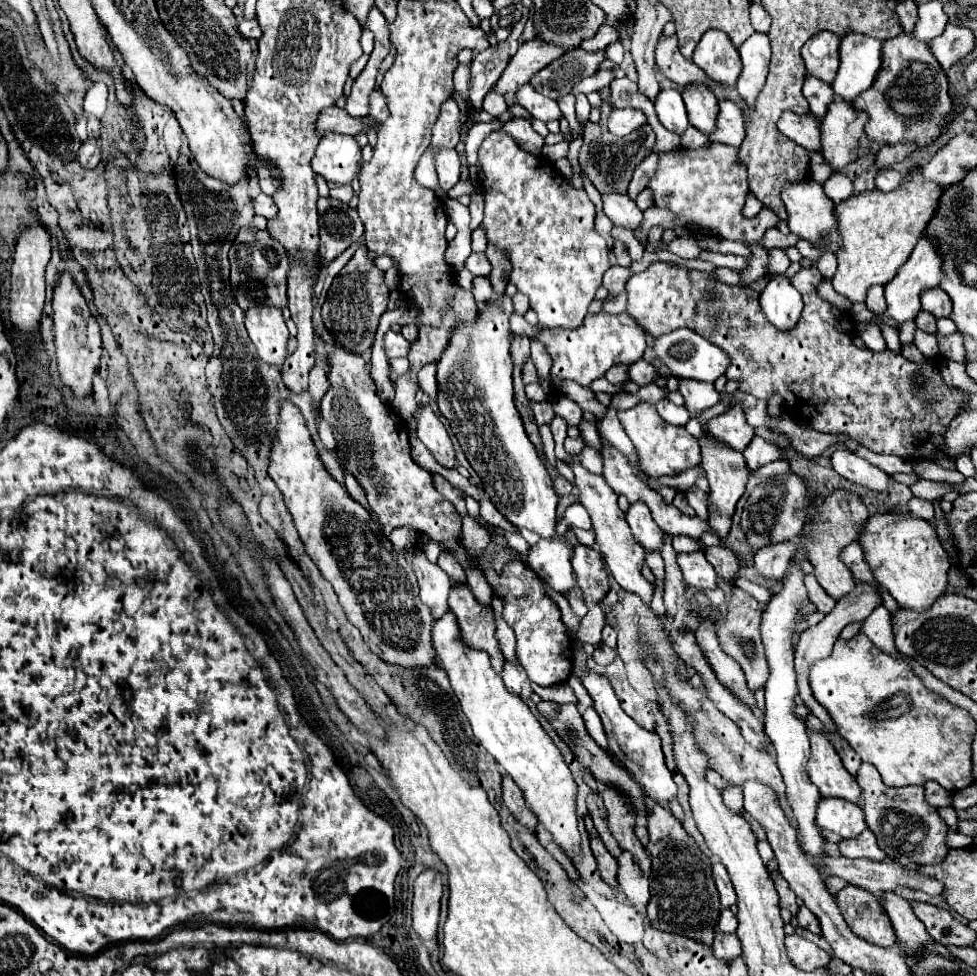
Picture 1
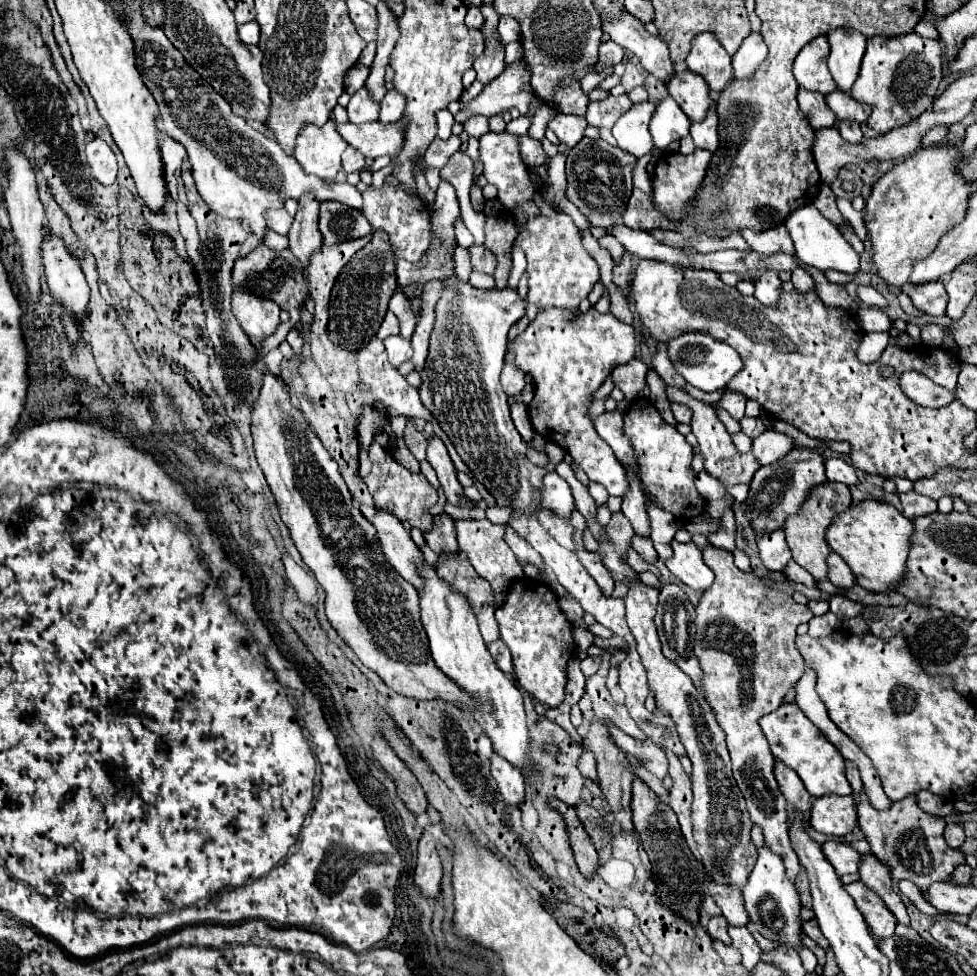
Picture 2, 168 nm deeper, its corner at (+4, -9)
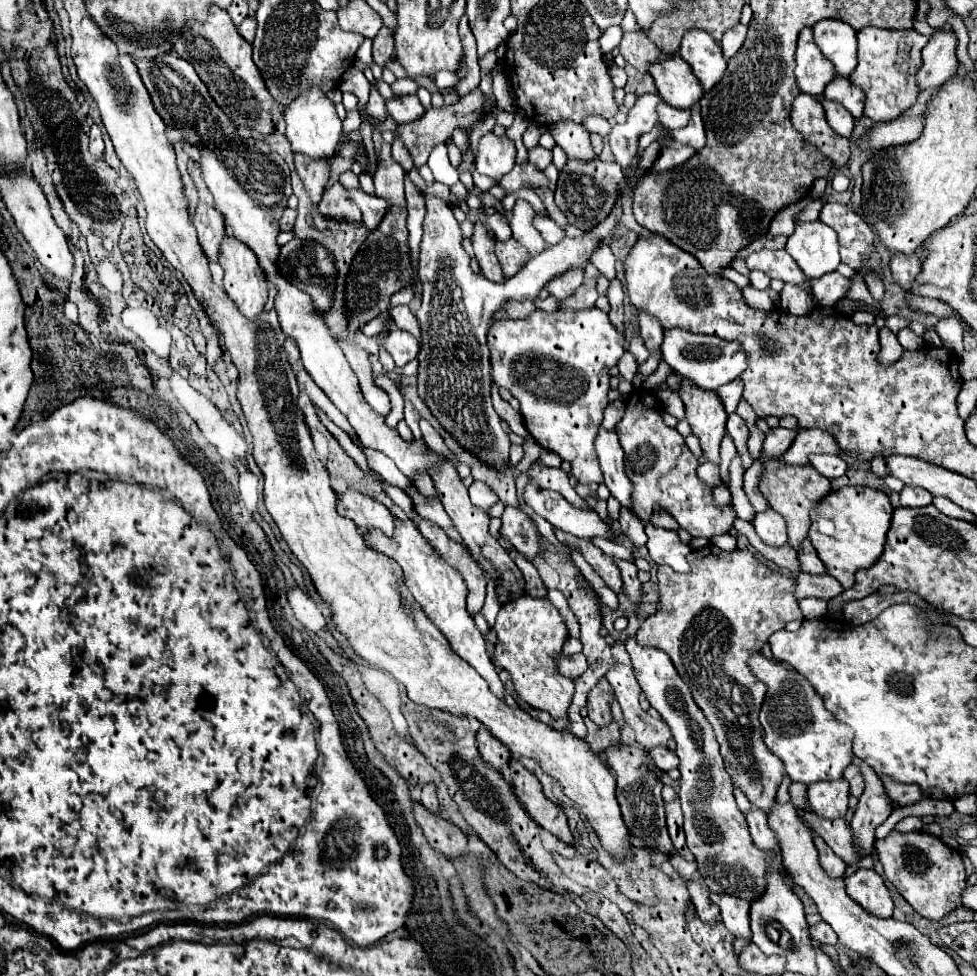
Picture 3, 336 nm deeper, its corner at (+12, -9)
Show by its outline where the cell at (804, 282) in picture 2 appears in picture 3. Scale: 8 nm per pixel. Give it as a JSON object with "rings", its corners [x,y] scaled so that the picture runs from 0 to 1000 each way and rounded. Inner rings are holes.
{"rings":[[[803,291],[799,297],[799,318],[822,324],[834,316],[832,299],[828,295],[814,295],[812,291]]]}

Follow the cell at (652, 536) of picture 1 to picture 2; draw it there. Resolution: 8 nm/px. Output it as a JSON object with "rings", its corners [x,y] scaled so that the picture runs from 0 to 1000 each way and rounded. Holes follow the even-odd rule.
{"rings":[[[640,480],[640,484],[642,484],[642,492],[644,492],[644,502],[638,508],[636,523],[644,531],[650,547],[664,549],[666,547],[666,537],[664,537],[664,529],[662,529],[662,520],[660,520],[658,500],[652,492],[650,480]]]}

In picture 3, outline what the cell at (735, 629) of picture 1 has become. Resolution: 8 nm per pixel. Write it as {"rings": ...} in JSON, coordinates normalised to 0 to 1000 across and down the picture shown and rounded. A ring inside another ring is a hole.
{"rings":[[[726,557],[718,564],[709,564],[703,574],[707,578],[705,588],[695,588],[683,580],[675,580],[675,625],[654,641],[650,654],[654,656],[654,660],[670,662],[685,670],[695,693],[705,701],[713,723],[722,730],[726,742],[732,748],[734,760],[738,762],[738,775],[750,803],[767,818],[771,826],[787,834],[793,824],[797,803],[803,795],[803,787],[799,779],[795,779],[795,775],[791,775],[781,762],[781,748],[775,732],[785,711],[785,701],[773,695],[773,691],[765,682],[765,674],[769,674],[771,668],[777,668],[787,658],[787,652],[791,648],[801,645],[803,639],[814,633],[822,633],[818,617],[812,611],[814,594],[791,586],[771,568],[767,568],[767,564],[742,566],[736,564],[732,557]]]}

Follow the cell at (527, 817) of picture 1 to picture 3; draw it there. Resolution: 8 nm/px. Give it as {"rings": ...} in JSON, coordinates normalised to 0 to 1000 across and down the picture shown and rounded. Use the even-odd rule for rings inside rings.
{"rings":[[[492,746],[488,750],[488,762],[490,762],[490,770],[496,779],[496,783],[515,793],[515,789],[521,785],[521,779],[523,779],[523,773],[519,766],[515,766],[515,762],[511,762],[511,758],[507,758],[496,746]]]}

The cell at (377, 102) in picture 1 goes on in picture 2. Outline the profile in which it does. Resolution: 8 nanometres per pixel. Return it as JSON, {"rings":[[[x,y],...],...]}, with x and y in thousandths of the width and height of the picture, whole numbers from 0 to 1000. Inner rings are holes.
{"rings":[[[398,92],[394,96],[394,100],[390,102],[388,123],[394,125],[394,127],[400,127],[400,125],[410,123],[412,115],[415,115],[415,100],[412,100],[412,96],[408,96],[406,92]]]}

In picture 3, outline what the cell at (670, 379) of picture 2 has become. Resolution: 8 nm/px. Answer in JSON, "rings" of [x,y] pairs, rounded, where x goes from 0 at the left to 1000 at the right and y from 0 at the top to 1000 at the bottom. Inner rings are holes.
{"rings":[[[654,320],[654,342],[656,342],[656,346],[658,346],[658,350],[660,350],[660,355],[666,363],[677,361],[679,336],[670,326],[660,324],[658,320]]]}

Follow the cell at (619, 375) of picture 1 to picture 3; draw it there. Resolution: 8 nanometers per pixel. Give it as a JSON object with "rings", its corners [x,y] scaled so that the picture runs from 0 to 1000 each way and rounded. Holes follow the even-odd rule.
{"rings":[[[640,361],[638,367],[634,369],[632,377],[634,377],[634,383],[636,383],[642,391],[648,391],[648,385],[650,385],[650,381],[652,381],[652,369],[650,369],[650,365],[648,365],[646,361]]]}

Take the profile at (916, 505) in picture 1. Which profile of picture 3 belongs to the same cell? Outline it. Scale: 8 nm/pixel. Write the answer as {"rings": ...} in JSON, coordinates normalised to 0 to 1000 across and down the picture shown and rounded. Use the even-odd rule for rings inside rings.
{"rings":[[[924,498],[924,502],[920,504],[920,514],[922,518],[928,520],[943,520],[943,518],[951,518],[955,512],[955,508],[947,502],[947,500],[932,500],[932,498]]]}

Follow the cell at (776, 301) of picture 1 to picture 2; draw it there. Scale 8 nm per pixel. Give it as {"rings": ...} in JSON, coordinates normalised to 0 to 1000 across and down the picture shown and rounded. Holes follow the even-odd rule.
{"rings":[[[785,279],[773,289],[773,305],[779,307],[781,311],[793,311],[799,301],[799,287],[795,281]]]}

